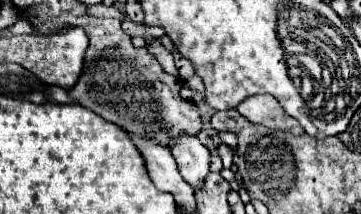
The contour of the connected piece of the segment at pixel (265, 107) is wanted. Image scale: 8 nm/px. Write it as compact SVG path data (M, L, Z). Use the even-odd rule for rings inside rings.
M255 94L255 96L247 98L245 102L239 104L237 112L241 116L245 116L247 120L251 120L253 124L261 124L271 130L287 130L293 136L305 134L301 124L295 118L291 118L289 114L285 114L285 110L281 110L277 98L273 98L271 94Z

